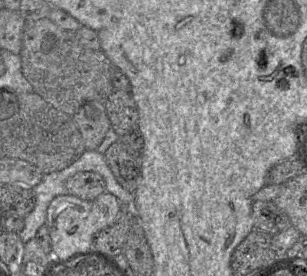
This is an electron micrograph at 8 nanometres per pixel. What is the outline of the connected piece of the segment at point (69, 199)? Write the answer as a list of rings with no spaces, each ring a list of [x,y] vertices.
[[[105,191],[94,200],[82,200],[66,194],[56,196],[47,208],[46,226],[52,242],[52,256],[67,257],[92,248],[96,234],[115,223],[121,213],[120,201]]]

